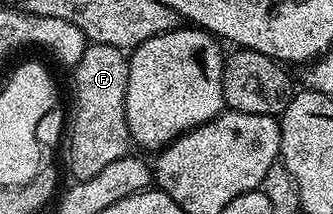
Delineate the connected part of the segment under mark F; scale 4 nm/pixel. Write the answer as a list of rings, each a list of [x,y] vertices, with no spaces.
[[[87,43],[78,64],[73,65],[74,105],[70,108],[70,125],[66,128],[66,156],[75,181],[87,180],[116,158],[131,151],[132,141],[124,100],[128,94],[127,53],[121,48]]]

